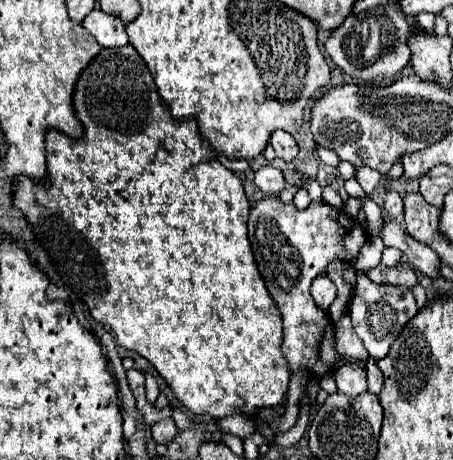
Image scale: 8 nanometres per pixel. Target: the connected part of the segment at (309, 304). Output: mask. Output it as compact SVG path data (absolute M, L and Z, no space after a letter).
M270 196L260 200L256 208L250 210L248 238L264 284L282 314L284 332L280 348L290 372L306 372L308 376L322 380L344 364L366 370L364 362L346 362L338 354L336 330L328 312L320 310L312 296L308 296L312 280L320 274L326 274L330 262L354 262L362 244L368 242L368 232L364 226L322 200L312 202L306 210L298 210L292 204L284 206L278 196Z

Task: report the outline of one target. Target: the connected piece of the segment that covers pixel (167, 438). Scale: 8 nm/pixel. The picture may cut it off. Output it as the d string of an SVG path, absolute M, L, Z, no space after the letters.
M166 418L164 422L158 422L152 426L152 438L162 444L162 442L172 442L174 436L178 434L178 428L176 428L176 422L172 418Z

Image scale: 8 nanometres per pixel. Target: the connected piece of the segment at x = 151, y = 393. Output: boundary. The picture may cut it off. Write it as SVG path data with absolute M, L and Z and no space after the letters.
M146 374L146 398L148 398L148 402L156 402L158 394L160 394L160 390L158 390L156 378L152 374Z

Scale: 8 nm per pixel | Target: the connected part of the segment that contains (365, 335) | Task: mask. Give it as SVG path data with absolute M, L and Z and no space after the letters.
M358 272L356 276L358 276L358 282L356 282L354 298L350 304L352 326L354 326L354 332L360 336L360 340L364 342L368 354L374 360L380 360L380 358L388 356L392 340L396 340L400 336L402 328L418 314L418 306L416 306L412 292L408 292L406 288L374 284L372 280L368 280L368 276L364 272Z

